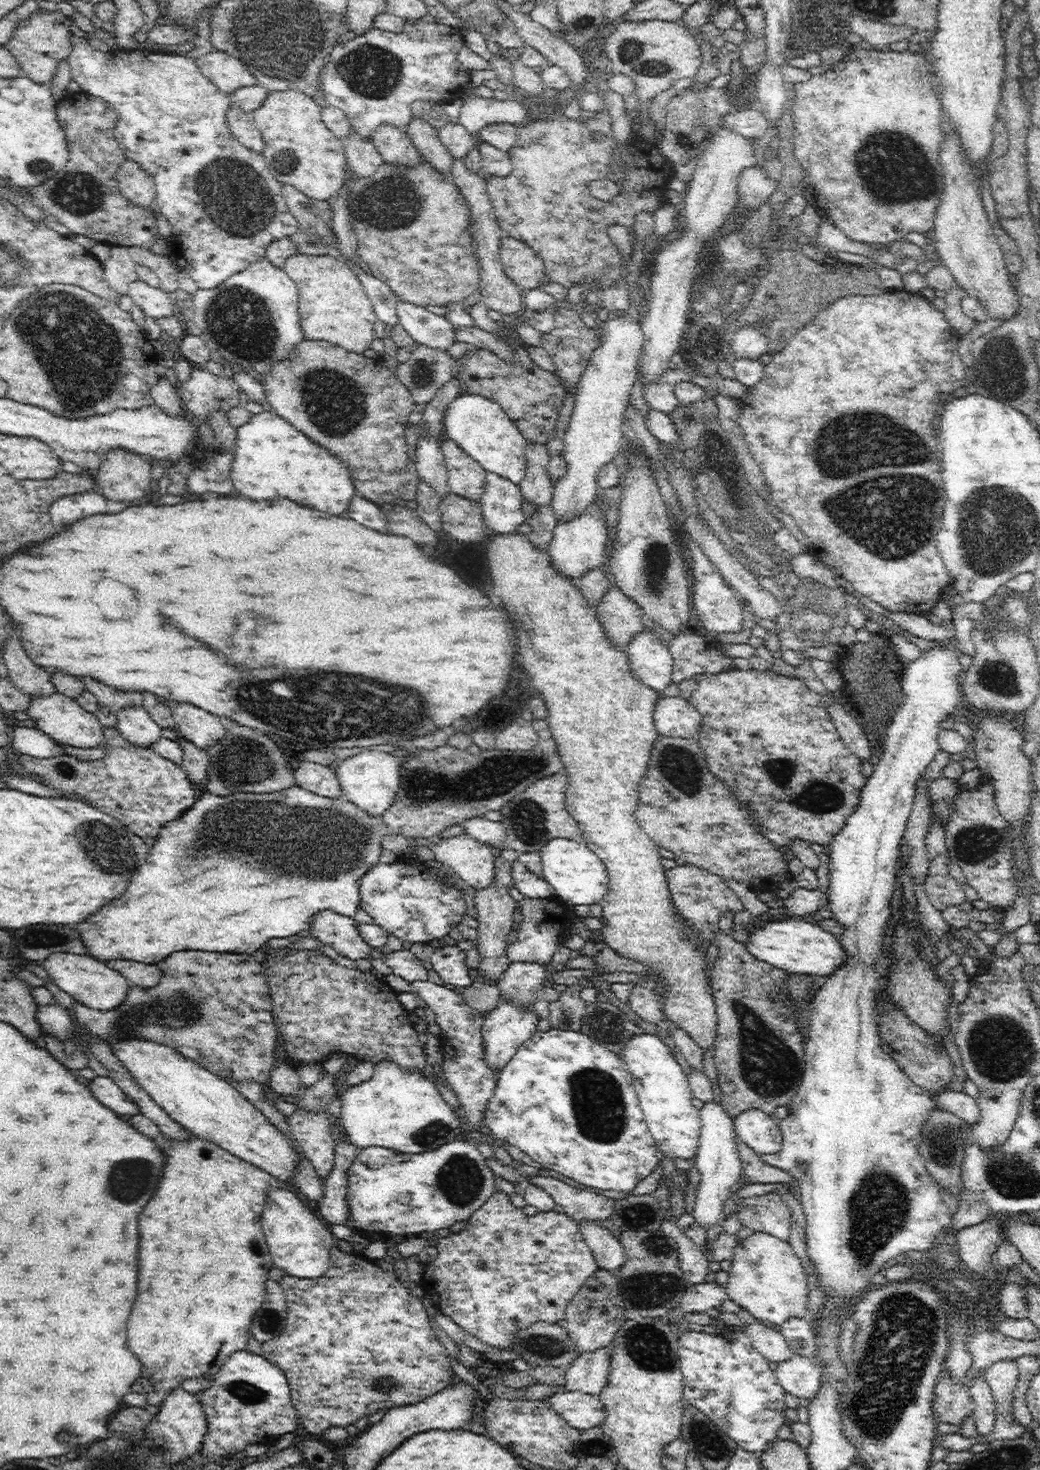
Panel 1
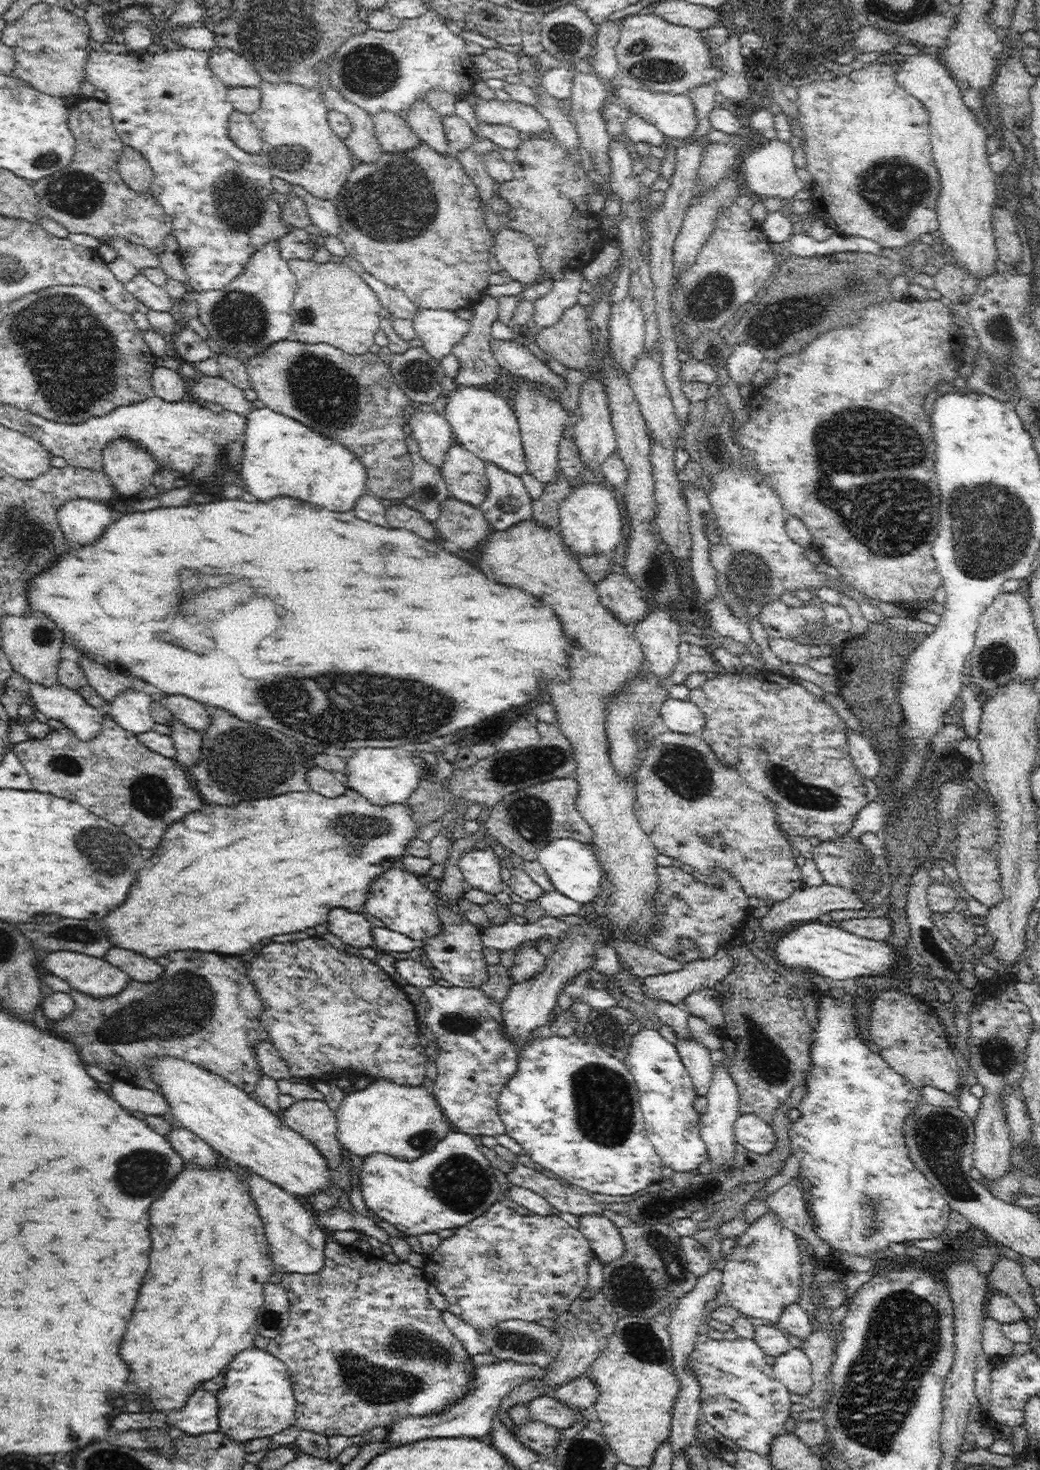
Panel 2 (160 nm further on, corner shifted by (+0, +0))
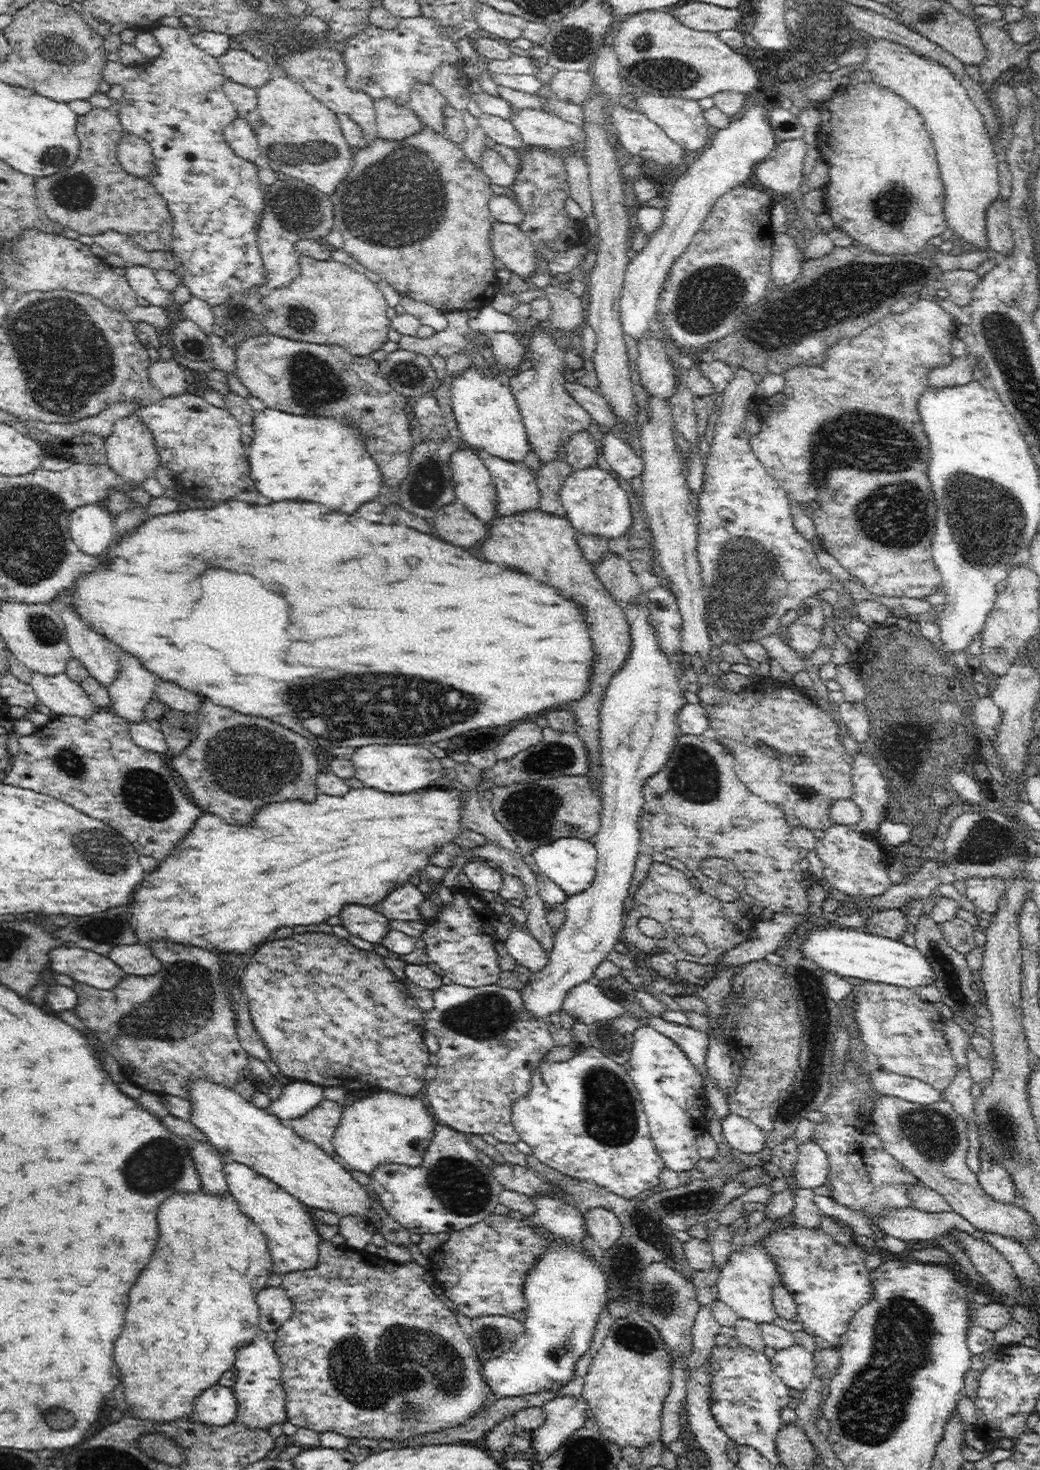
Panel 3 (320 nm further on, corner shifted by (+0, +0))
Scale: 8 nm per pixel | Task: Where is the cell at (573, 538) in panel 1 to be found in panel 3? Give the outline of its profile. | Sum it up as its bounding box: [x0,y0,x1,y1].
[560,465,632,541]

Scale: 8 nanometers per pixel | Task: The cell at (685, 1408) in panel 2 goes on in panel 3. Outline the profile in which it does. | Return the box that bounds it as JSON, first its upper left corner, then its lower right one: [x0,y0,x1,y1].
[686,1306,720,1371]

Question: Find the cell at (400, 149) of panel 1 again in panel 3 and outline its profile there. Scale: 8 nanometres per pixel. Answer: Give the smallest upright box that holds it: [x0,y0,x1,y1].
[374,99,423,141]

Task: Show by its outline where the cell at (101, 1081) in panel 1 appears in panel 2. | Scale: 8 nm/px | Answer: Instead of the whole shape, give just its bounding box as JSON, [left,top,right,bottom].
[110,1078,170,1115]

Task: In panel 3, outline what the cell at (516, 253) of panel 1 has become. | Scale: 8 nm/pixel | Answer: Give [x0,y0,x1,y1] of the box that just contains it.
[490,221,537,280]

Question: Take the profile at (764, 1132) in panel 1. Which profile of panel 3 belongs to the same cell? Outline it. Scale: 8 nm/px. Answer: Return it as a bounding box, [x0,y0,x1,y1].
[721,1113,766,1155]

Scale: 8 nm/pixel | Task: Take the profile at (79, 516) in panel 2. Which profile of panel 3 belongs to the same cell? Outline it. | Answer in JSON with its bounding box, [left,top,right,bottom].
[67,504,114,554]

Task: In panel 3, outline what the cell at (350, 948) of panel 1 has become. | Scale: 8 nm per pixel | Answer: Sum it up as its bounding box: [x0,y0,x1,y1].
[340,906,390,945]

